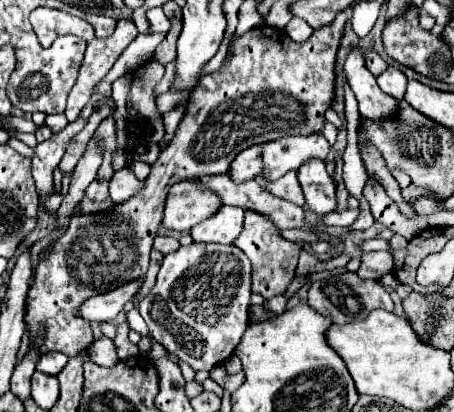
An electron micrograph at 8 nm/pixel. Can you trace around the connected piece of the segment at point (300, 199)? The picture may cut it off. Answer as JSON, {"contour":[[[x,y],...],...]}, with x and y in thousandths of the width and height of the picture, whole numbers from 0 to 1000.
{"contour":[[[641,413],[626,422],[621,432],[599,437],[599,442],[590,442],[590,432],[579,427],[577,420],[564,422],[559,437],[564,437],[577,456],[586,456],[590,466],[599,466],[604,476],[617,476],[617,481],[630,481],[630,485],[656,495],[656,500],[670,500],[670,471],[661,442],[656,442],[652,415]]]}

